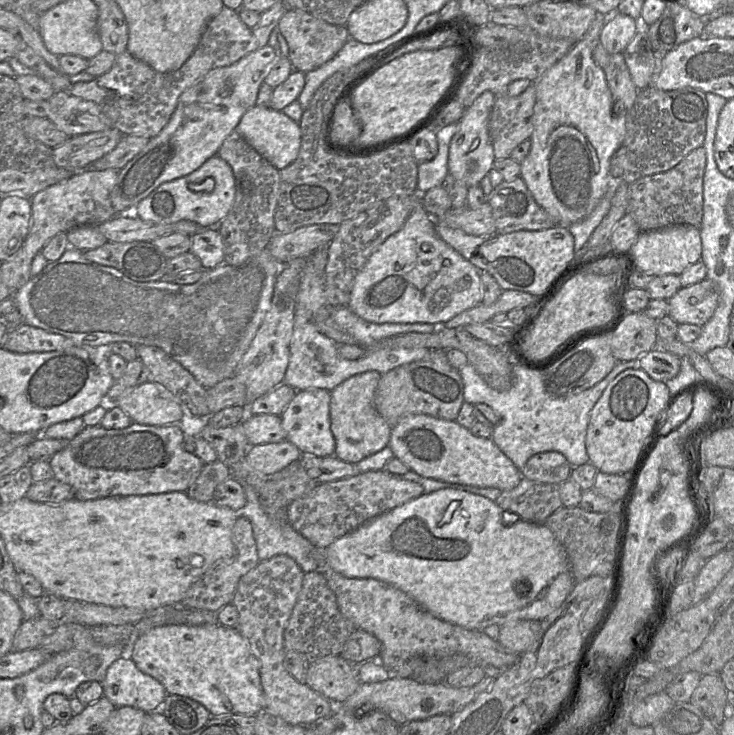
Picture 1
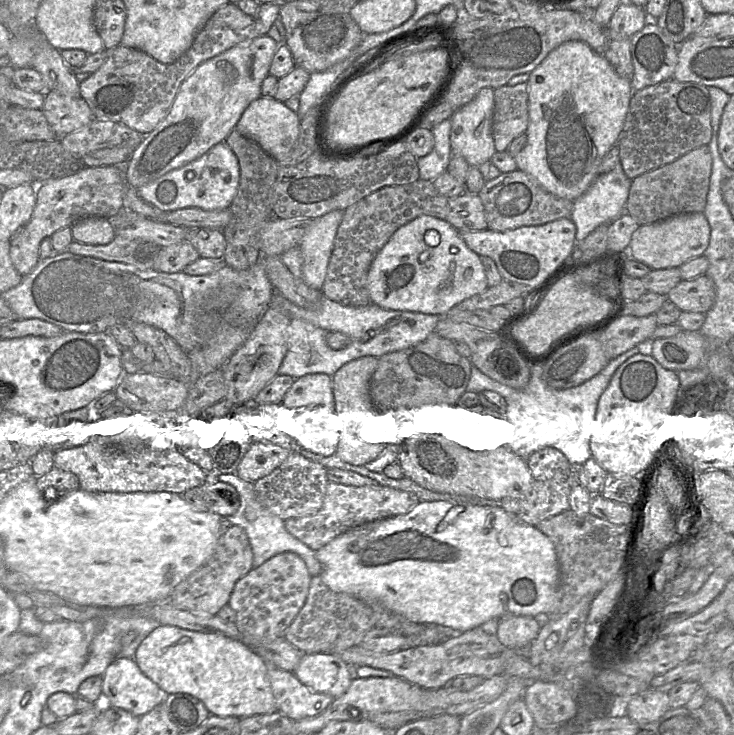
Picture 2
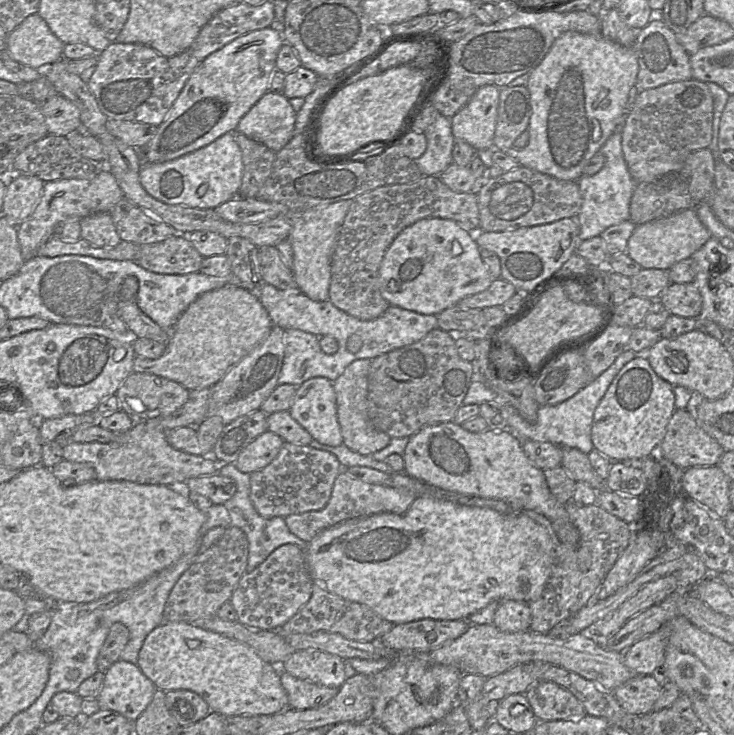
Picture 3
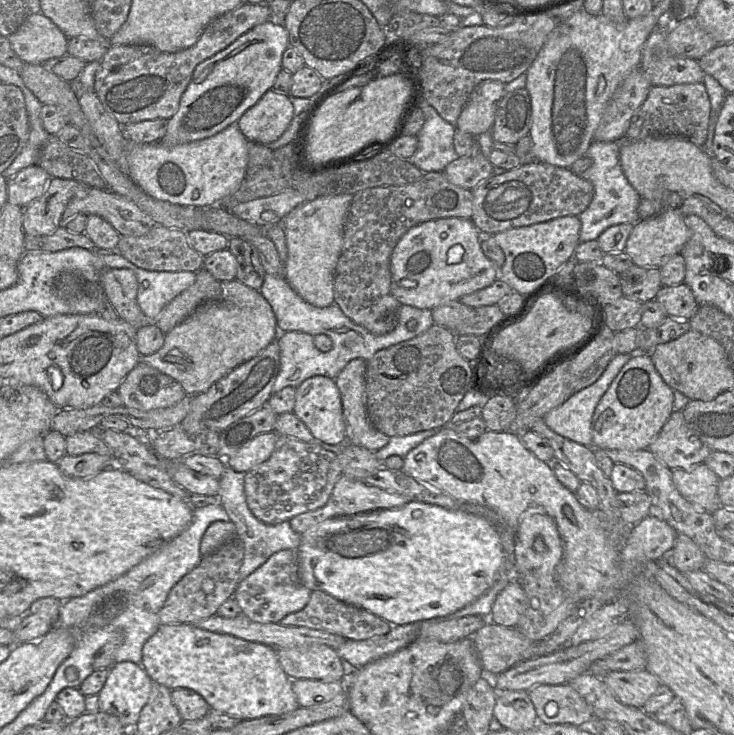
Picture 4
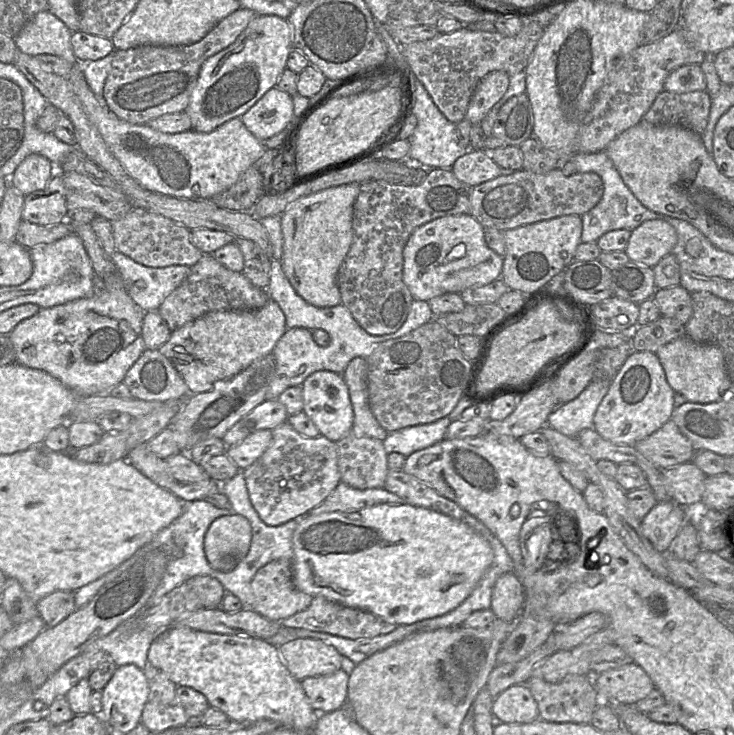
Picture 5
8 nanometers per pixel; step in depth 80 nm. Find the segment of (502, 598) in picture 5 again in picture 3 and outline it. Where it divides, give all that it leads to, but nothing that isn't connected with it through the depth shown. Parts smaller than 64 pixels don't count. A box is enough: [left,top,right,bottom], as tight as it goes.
[493,600,531,632]

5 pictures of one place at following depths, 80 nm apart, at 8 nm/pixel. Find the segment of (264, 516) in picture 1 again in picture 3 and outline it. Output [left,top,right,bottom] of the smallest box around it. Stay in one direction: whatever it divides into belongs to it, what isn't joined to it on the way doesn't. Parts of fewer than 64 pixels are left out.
[201,463,308,573]

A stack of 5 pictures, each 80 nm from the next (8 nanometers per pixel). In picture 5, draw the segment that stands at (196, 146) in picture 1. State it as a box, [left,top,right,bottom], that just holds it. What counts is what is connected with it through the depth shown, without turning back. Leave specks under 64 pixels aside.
[185,15,293,133]

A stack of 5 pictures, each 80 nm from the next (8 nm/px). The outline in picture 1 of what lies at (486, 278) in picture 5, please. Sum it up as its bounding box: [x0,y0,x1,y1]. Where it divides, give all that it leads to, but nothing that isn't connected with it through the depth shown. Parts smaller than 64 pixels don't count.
[349,202,481,323]

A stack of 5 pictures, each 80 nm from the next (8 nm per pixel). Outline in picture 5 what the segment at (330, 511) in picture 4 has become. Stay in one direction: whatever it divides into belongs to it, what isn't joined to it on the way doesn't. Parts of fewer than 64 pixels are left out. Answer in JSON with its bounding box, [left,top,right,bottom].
[307,481,404,514]

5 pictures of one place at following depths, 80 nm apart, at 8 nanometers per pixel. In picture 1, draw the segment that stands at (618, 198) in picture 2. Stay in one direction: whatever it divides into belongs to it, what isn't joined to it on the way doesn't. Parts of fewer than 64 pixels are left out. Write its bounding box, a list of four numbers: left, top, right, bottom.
[568,181,616,252]

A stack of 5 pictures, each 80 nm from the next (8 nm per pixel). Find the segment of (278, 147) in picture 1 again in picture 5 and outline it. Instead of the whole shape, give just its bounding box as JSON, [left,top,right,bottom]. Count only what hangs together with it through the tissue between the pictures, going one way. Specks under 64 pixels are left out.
[240,86,293,141]

